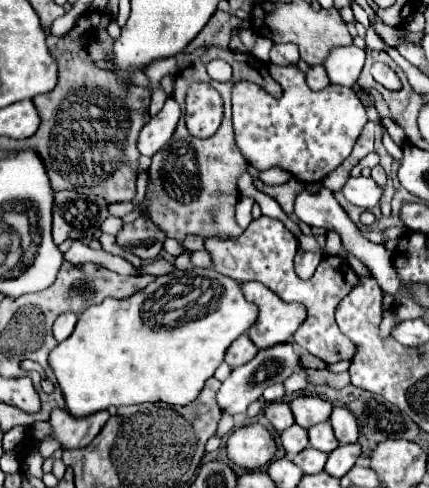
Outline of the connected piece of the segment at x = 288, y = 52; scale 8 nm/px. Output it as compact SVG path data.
M274 44L270 50L270 62L278 66L290 66L300 60L296 44Z

